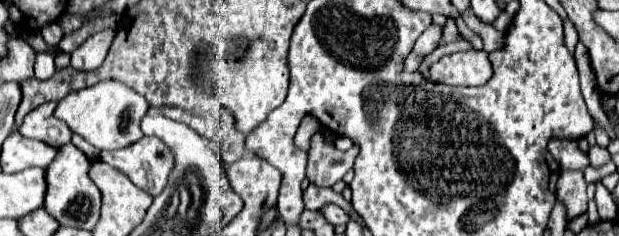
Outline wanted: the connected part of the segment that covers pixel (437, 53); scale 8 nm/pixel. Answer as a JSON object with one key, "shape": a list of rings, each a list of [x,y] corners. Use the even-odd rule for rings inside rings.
{"shape":[[[463,39],[441,45],[431,54],[423,58],[423,62],[421,62],[421,66],[419,66],[419,70],[417,70],[417,72],[419,72],[419,74],[425,74],[425,72],[431,68],[431,64],[435,64],[435,62],[437,62],[443,56],[469,49],[472,49],[470,42]]]}

